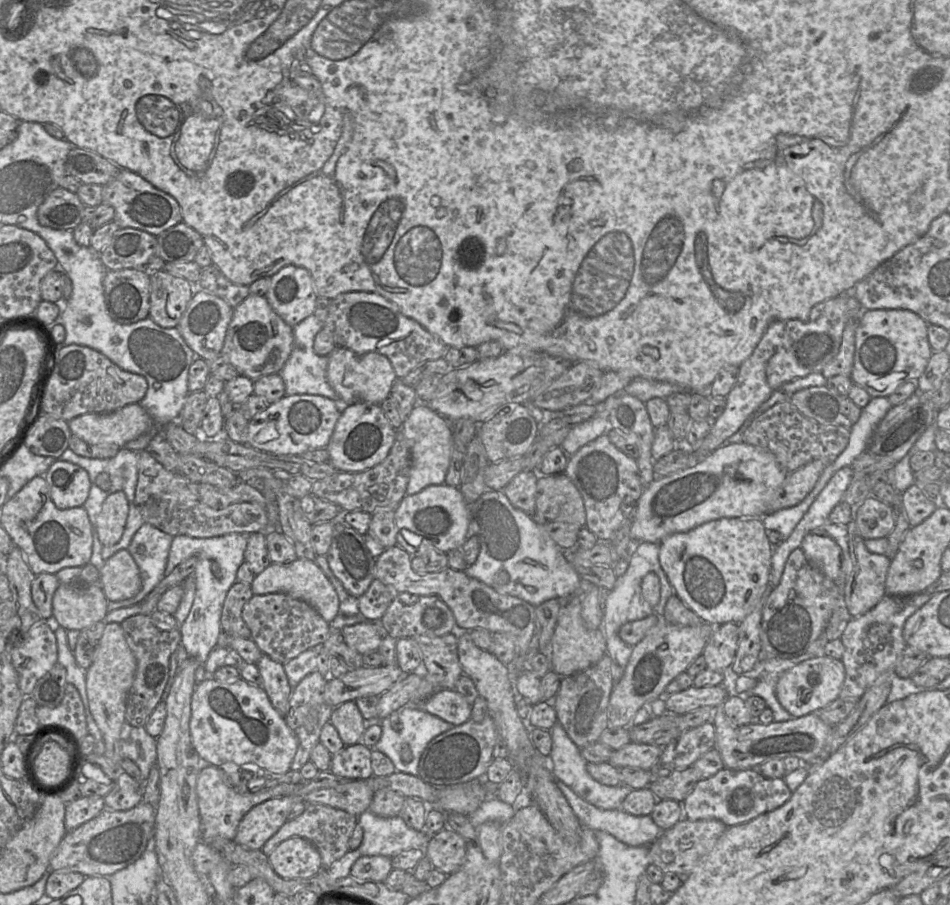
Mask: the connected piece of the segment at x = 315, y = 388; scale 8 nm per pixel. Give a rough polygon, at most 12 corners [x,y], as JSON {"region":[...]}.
{"region":[[314,314],[293,327],[278,374],[287,396],[321,395],[344,405],[327,380],[328,356],[313,349],[324,323]]}

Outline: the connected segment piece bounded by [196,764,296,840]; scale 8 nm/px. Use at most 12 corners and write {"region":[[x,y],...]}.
{"region":[[206,764],[196,784],[201,840],[233,840],[252,807],[289,795],[281,783],[238,793]]}

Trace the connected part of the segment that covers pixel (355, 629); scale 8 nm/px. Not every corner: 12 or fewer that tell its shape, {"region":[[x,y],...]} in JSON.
{"region":[[364,621],[341,630],[360,654],[376,651],[384,638],[380,622]]}

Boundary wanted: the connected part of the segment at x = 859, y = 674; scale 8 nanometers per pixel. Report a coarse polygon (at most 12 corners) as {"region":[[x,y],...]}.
{"region":[[885,594],[840,637],[840,699],[894,671],[905,622],[931,596]]}

